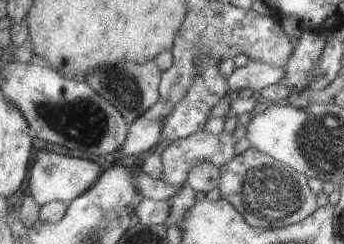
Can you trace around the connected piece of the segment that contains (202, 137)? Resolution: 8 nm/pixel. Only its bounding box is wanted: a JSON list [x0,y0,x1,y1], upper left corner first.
[159,130,236,187]

